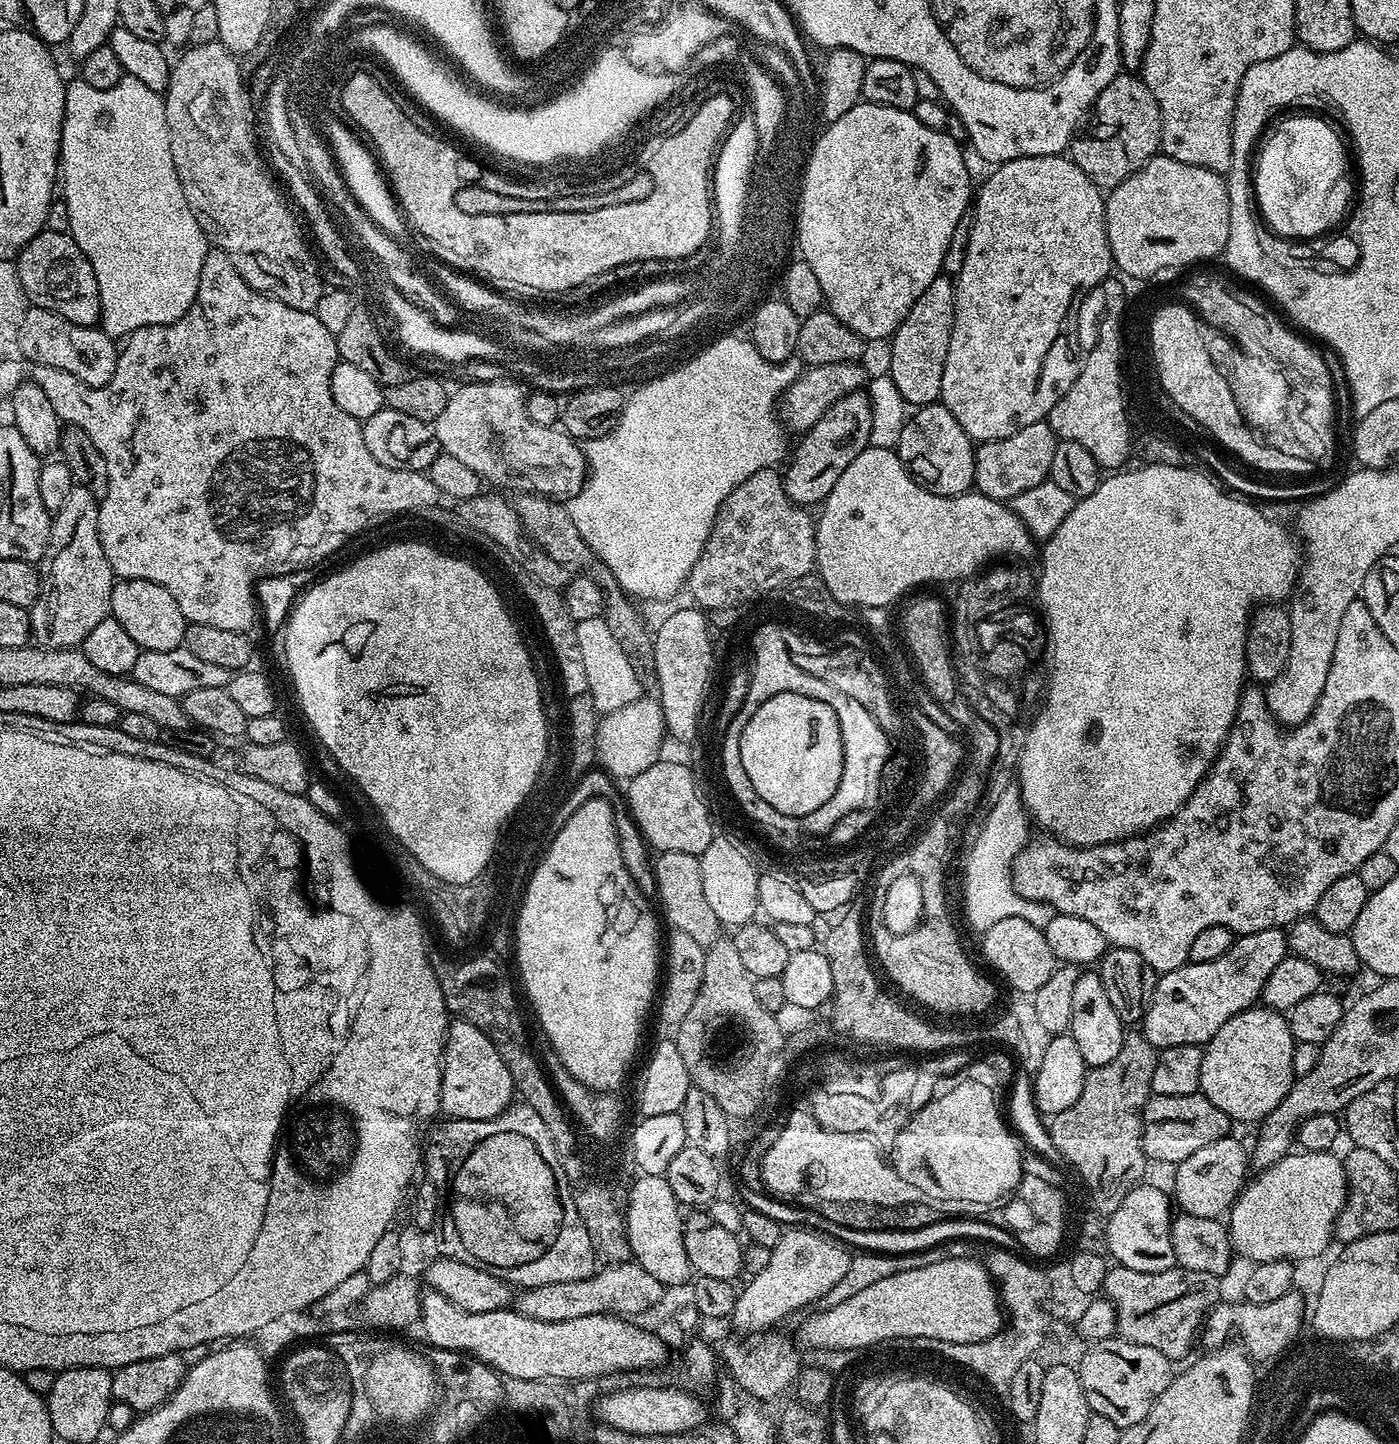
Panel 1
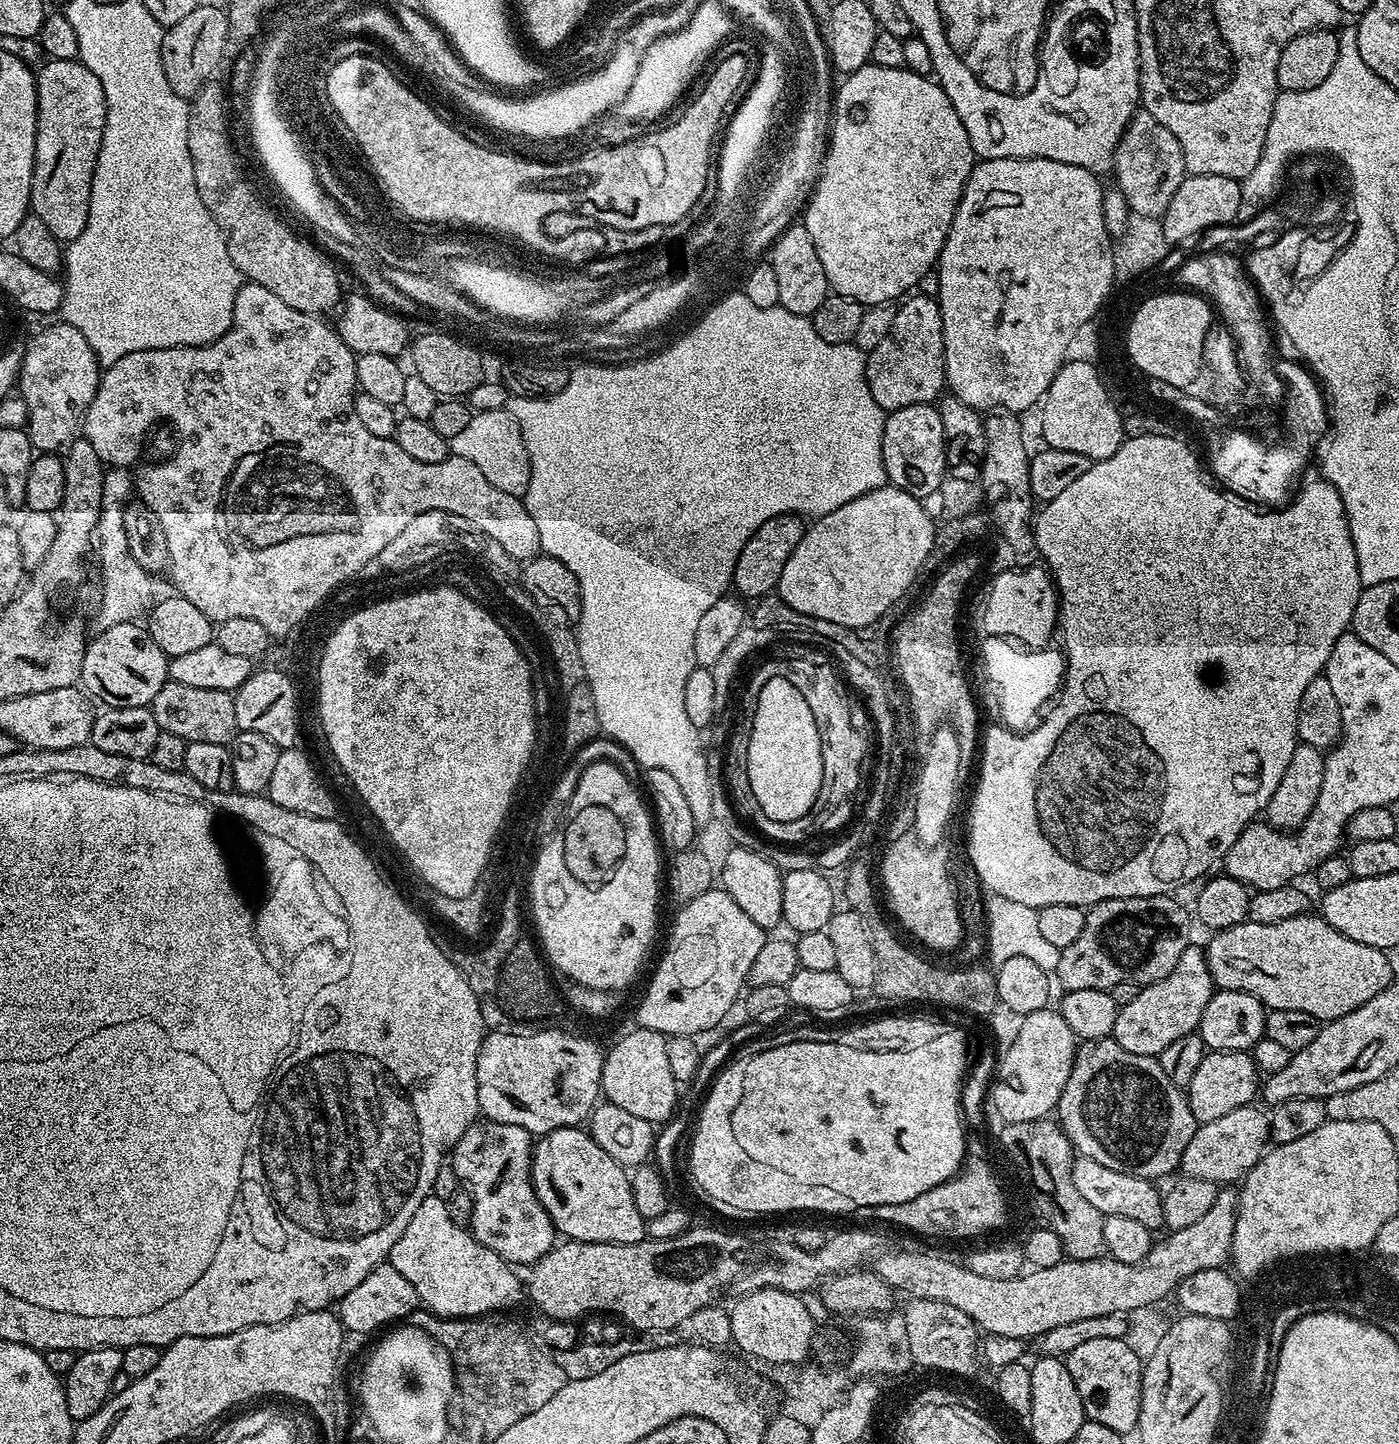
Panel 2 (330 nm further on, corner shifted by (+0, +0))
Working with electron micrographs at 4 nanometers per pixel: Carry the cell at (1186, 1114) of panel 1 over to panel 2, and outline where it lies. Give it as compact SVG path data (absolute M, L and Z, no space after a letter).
M1085 1040L1077 1047L1070 1078L1066 1078L1066 1090L1058 1098L1054 1109L1055 1119L1072 1141L1072 1147L1080 1156L1090 1158L1110 1170L1140 1176L1155 1181L1156 1176L1171 1177L1172 1171L1180 1168L1186 1145L1194 1138L1198 1127L1188 1105L1187 1095L1166 1074L1155 1056L1130 1054L1122 1050L1118 1042L1107 1040Z

